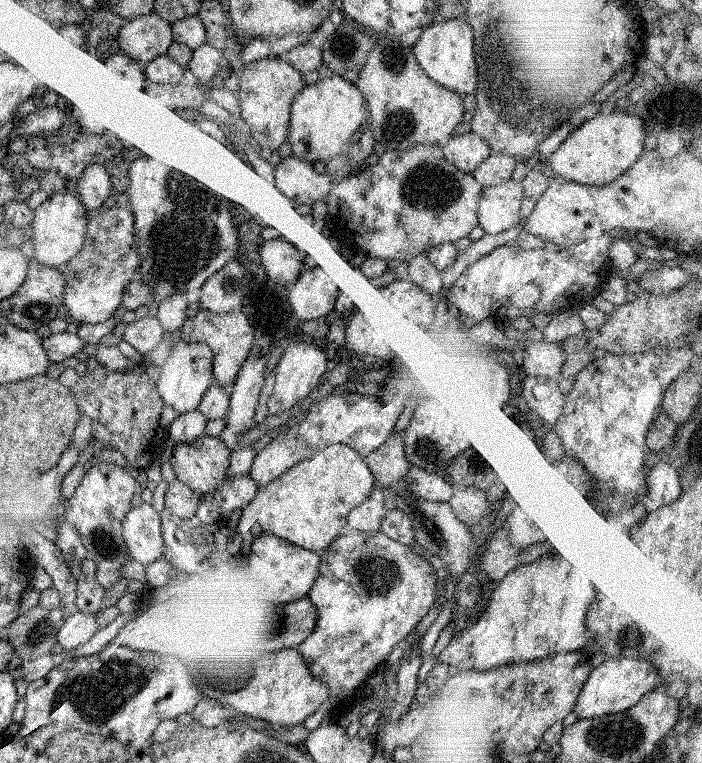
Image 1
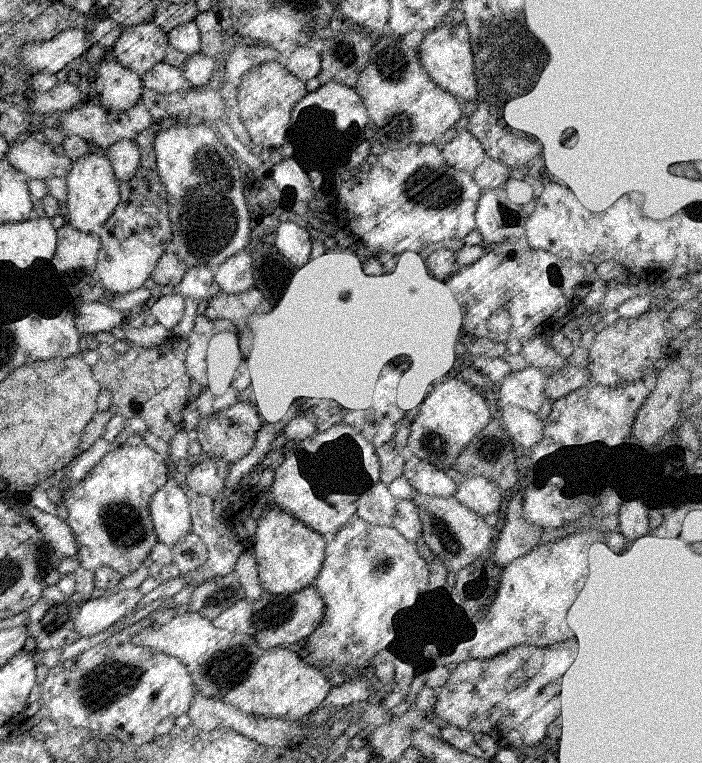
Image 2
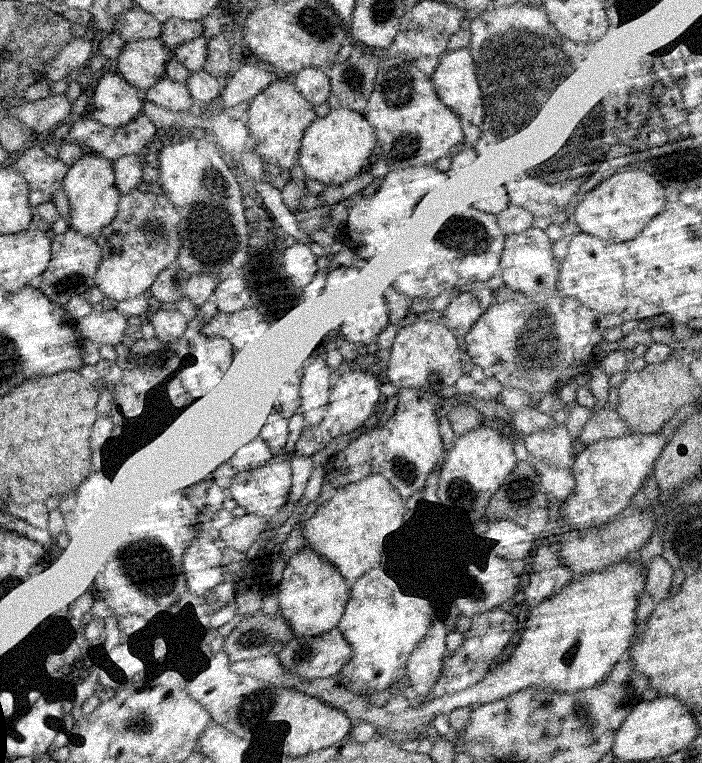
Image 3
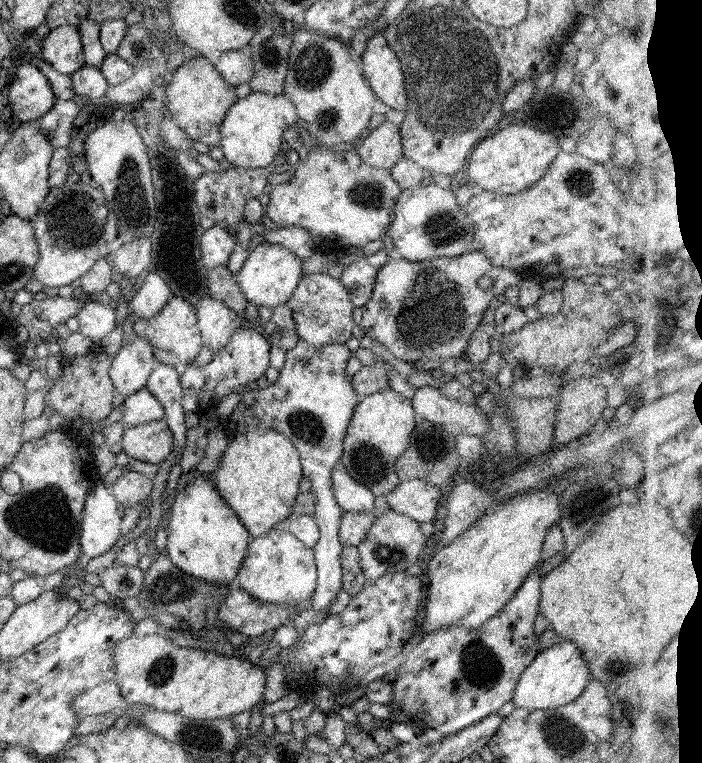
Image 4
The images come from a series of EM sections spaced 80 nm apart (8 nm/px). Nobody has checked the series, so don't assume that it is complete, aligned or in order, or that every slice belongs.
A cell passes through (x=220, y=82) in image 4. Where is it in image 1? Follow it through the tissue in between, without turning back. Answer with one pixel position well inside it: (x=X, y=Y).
(x=268, y=87)

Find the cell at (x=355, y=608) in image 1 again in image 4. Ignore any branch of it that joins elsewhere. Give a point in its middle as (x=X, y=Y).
(x=279, y=569)

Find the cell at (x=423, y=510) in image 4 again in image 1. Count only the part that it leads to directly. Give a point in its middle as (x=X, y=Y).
(x=470, y=505)

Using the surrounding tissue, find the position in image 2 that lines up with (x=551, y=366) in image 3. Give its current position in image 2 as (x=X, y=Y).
(x=525, y=317)

